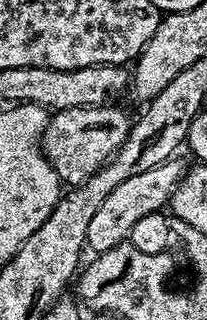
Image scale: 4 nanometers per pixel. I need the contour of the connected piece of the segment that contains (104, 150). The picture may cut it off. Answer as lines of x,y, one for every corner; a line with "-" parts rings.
108,106
71,108
54,111
39,145
62,185
85,184
119,151
131,127
131,116
121,108

